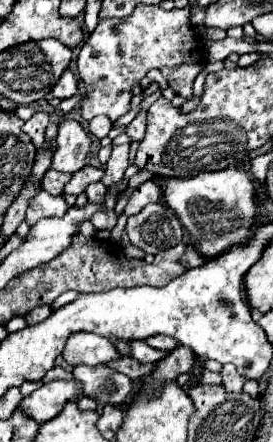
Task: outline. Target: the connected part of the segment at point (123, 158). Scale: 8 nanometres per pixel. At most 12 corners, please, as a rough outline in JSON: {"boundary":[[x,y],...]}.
{"boundary":[[129,144],[113,146],[105,186],[121,182],[129,166]]}

